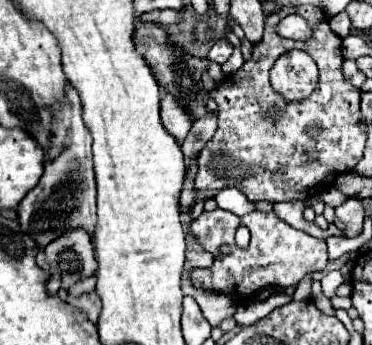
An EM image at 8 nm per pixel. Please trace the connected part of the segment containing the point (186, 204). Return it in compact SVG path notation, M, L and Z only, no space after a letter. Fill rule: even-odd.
M196 159L192 161L192 169L190 169L190 173L186 175L184 189L182 189L182 195L180 195L180 207L182 207L182 211L186 211L186 213L190 213L192 203L194 203L194 197L196 197L196 191L194 191L194 177L196 177Z

